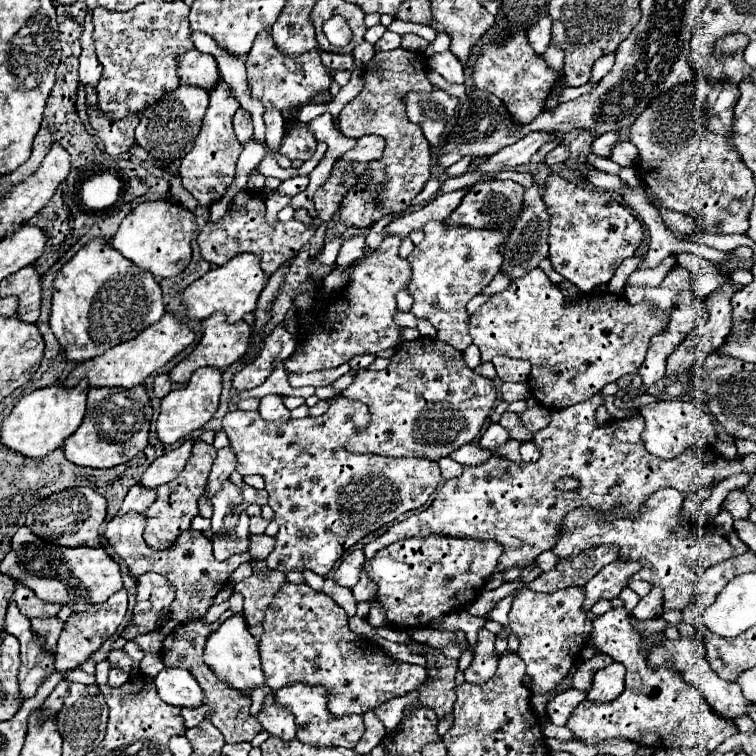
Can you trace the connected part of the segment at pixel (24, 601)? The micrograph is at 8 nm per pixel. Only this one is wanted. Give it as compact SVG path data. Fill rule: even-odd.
M22 584L16 586L14 602L18 604L20 612L24 612L24 616L28 616L28 618L52 618L62 608L60 604L42 602L40 598L36 598L36 594L30 588L24 588Z

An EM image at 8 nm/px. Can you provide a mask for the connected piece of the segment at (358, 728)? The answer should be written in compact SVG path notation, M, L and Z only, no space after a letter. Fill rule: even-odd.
M290 684L286 688L280 688L278 692L274 692L274 700L278 706L286 706L294 718L296 718L296 738L302 744L308 746L342 746L342 748L354 748L356 742L360 740L362 732L364 732L364 722L362 716L344 716L344 718L336 718L328 712L326 708L326 690L320 686L310 688L308 684Z

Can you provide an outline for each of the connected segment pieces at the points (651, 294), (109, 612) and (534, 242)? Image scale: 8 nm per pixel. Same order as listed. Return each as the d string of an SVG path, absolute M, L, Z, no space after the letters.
M674 268L674 270L670 270L668 276L662 280L662 284L656 286L656 288L630 288L628 286L624 290L624 296L626 296L626 300L631 304L639 304L646 301L648 304L652 304L652 306L668 306L668 310L670 310L670 324L668 324L668 328L662 334L652 336L650 348L648 348L648 358L638 368L642 384L644 386L654 386L658 380L664 378L666 358L672 354L672 350L676 348L676 344L680 344L680 340L684 340L684 336L688 336L688 332L700 320L706 322L708 320L708 312L706 312L704 302L698 300L698 298L694 298L694 294L692 294L692 278L690 278L690 272L686 268Z
M122 588L114 596L110 596L106 602L96 604L96 606L88 606L82 614L72 614L64 622L64 630L62 630L60 638L58 638L56 652L54 652L56 670L63 675L63 679L67 679L65 673L81 666L92 655L92 652L96 652L102 643L116 632L116 628L124 620L126 608L128 608L128 594Z
M536 182L532 188L524 192L524 210L520 212L520 218L516 220L514 230L510 232L502 248L502 258L504 262L502 262L500 272L506 274L510 280L518 280L520 276L526 276L544 258L548 258L548 212L544 208L544 200L540 198L540 190Z

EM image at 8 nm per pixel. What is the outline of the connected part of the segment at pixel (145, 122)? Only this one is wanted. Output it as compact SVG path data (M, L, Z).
M182 84L176 92L164 94L158 100L158 104L142 112L140 124L136 126L136 142L142 148L146 148L152 158L168 162L170 168L178 172L180 160L186 156L186 152L190 152L194 138L200 132L206 108L208 108L208 90Z

